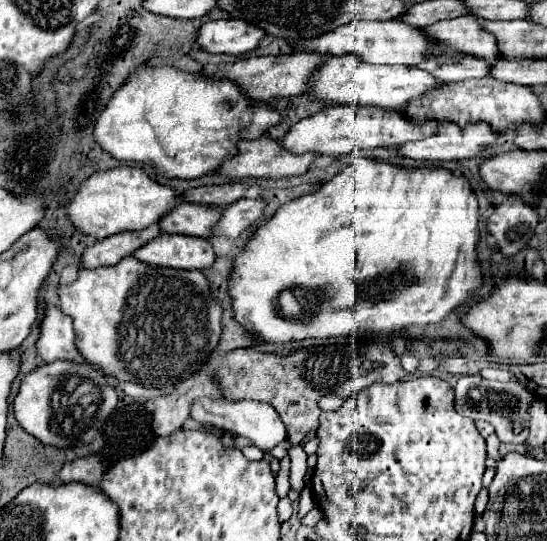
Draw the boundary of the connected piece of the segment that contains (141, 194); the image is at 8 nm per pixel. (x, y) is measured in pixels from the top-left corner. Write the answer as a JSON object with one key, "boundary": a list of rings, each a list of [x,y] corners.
{"boundary":[[[119,166],[97,172],[85,180],[81,190],[67,206],[67,214],[81,232],[103,240],[127,230],[145,230],[147,226],[157,224],[163,214],[169,214],[175,206],[179,206],[179,202],[181,198],[171,186],[155,182],[141,168]]]}

